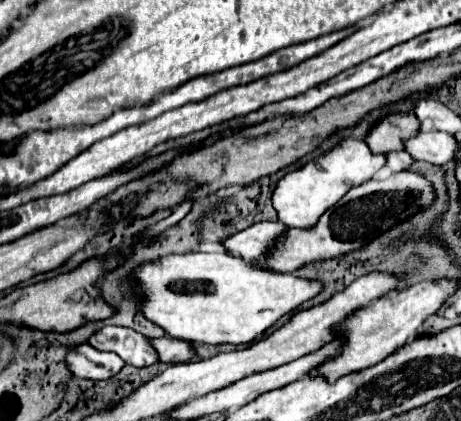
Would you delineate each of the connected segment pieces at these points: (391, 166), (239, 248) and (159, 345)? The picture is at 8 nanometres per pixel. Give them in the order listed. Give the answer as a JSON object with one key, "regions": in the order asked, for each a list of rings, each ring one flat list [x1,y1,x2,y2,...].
{"regions":[[[396,151,396,153,386,153,386,164,374,176,375,180,383,180,388,178,392,173,404,171,414,163,412,157,408,157,408,153,404,151]],[[256,223,240,233,234,233,222,241,222,247,226,253,232,253,234,257,242,257,244,261,252,263,256,259,262,259,268,249,274,245,276,237,284,231,286,227,280,223]],[[168,337,150,339,150,345,156,349,158,361,162,363,184,363,194,357,194,349,192,349,194,345,178,339,168,339]]]}

